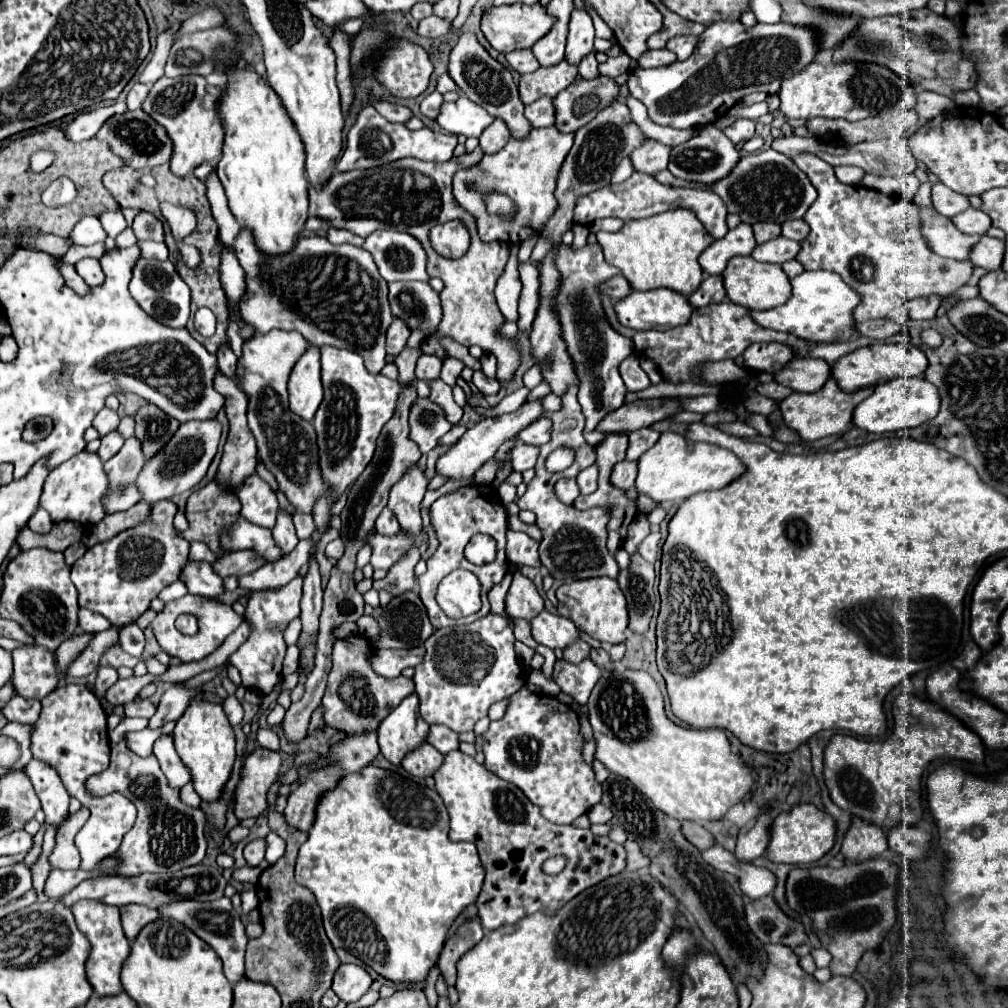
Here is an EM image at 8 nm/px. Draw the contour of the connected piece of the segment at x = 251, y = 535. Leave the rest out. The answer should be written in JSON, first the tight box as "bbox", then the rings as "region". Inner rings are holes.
{"bbox":[220,515,284,563],"region":[[[242,515],[232,523],[232,527],[220,533],[220,547],[230,553],[250,549],[268,563],[274,563],[280,557],[284,557],[284,551],[276,545],[272,531],[252,525]]]}

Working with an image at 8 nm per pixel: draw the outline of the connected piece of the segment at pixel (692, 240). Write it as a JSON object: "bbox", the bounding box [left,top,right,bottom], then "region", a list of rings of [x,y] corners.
{"bbox":[596,209,714,297],"region":[[[672,209],[648,219],[628,221],[620,231],[598,231],[596,237],[604,249],[606,261],[622,271],[632,289],[650,291],[668,287],[686,297],[698,289],[704,275],[698,263],[700,253],[714,243],[714,237],[704,229],[704,225],[700,225],[696,213],[690,213],[688,209]]]}

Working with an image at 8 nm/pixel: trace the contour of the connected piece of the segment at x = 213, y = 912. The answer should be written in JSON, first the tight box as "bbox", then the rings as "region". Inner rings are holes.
{"bbox":[160,897,246,983],"region":[[[228,897],[216,899],[212,903],[204,901],[176,901],[168,905],[160,905],[160,915],[170,917],[192,929],[200,939],[204,939],[222,959],[224,963],[224,975],[230,983],[238,983],[244,977],[244,951],[246,951],[246,933],[244,933],[244,923],[240,919],[240,913],[232,907]]]}

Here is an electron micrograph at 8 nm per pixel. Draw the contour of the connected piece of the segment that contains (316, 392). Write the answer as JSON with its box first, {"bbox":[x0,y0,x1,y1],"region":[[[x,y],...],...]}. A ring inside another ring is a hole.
{"bbox":[288,345,322,421],"region":[[[308,345],[308,351],[296,361],[290,379],[288,379],[290,409],[306,421],[312,421],[320,401],[322,401],[322,383],[320,383],[320,349]]]}

